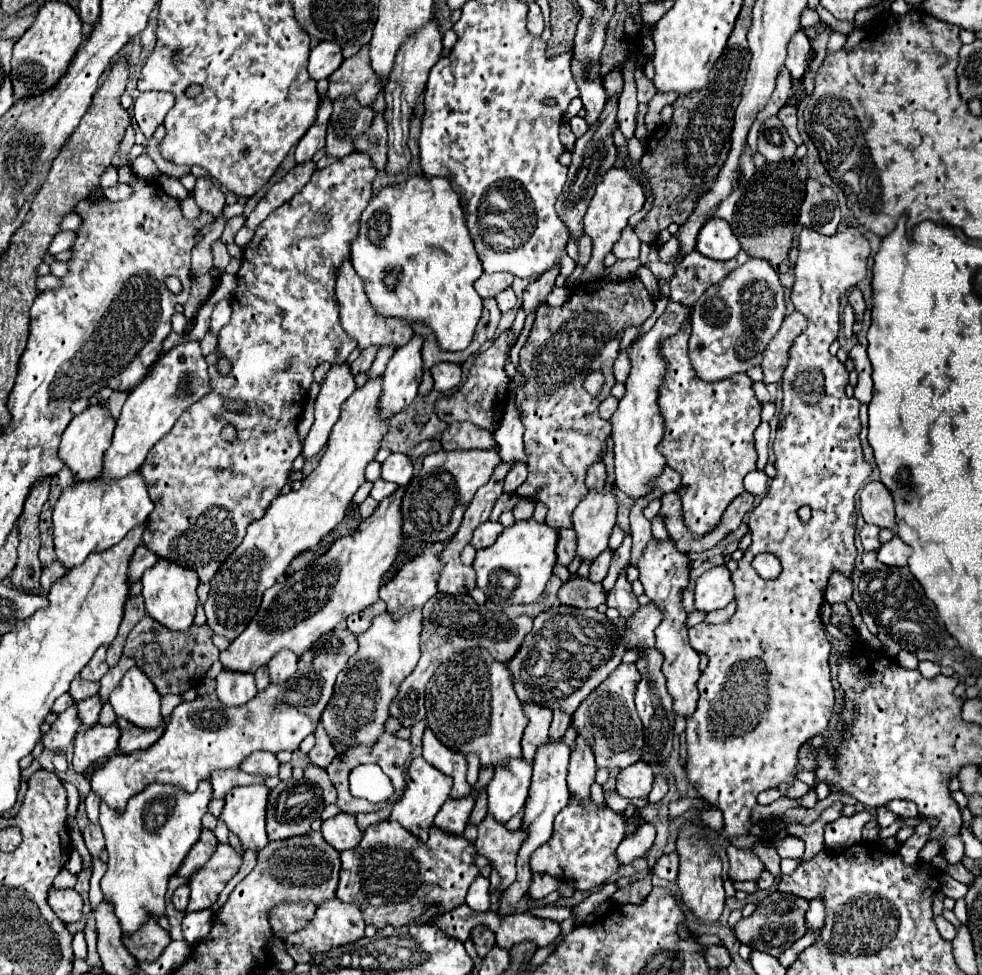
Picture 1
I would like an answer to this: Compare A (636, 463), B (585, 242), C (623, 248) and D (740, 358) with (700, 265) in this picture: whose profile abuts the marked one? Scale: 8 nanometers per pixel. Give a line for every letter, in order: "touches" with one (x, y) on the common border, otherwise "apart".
A: touches (680, 303)
B: apart
C: apart
D: touches (718, 281)

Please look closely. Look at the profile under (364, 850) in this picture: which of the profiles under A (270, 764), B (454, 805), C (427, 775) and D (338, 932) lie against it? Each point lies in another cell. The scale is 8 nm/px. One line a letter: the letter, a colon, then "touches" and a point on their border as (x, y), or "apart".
A: apart
B: touches (446, 831)
C: touches (410, 831)
D: touches (356, 904)

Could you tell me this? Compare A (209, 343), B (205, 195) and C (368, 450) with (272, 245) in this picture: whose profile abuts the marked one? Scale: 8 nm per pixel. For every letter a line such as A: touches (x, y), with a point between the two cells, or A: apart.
A: touches (217, 346)
B: apart
C: touches (242, 539)

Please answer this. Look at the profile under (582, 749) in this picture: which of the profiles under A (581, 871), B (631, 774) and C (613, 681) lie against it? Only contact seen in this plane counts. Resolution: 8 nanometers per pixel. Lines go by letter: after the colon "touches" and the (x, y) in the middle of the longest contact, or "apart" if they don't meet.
A: touches (579, 798)
B: apart
C: touches (591, 748)

